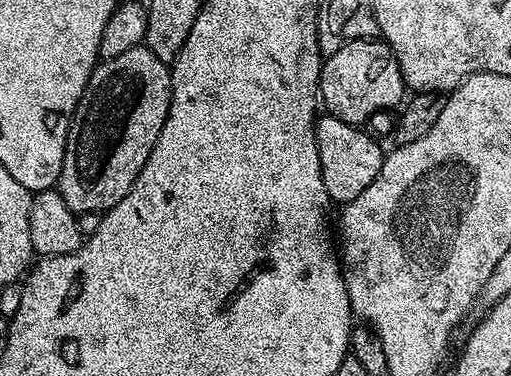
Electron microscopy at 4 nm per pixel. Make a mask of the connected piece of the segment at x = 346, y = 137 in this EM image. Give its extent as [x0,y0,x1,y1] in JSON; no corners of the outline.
[318,117,384,204]

